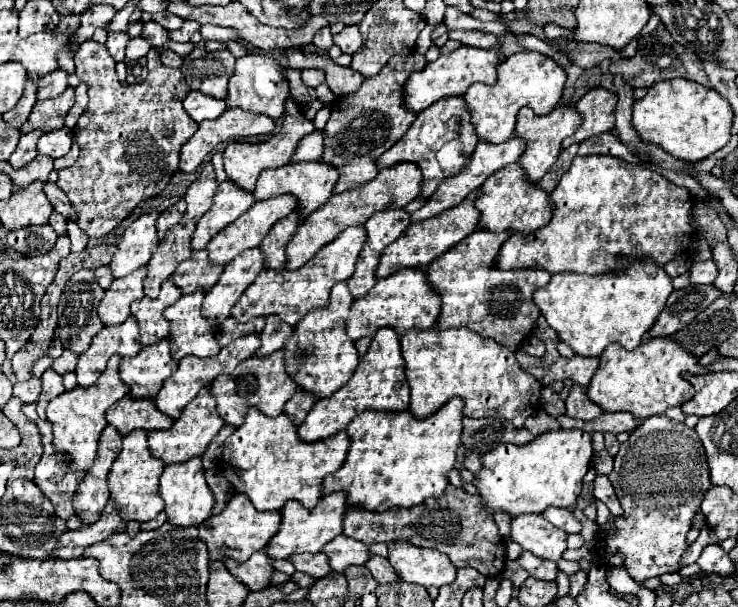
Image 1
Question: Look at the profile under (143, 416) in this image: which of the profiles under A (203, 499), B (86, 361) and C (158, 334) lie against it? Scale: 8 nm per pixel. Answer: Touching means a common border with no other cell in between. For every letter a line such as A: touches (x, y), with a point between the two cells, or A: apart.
A: apart
B: apart
C: apart

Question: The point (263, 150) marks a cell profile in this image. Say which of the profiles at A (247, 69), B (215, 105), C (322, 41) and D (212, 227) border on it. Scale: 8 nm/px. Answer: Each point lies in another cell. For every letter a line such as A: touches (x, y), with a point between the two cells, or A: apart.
A: touches (284, 105)
B: apart
C: apart
D: touches (238, 186)

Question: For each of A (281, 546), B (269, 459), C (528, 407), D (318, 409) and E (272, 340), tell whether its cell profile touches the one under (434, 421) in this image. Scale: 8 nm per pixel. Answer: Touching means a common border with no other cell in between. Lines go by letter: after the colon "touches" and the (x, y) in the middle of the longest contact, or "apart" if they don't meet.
A: touches (339, 491)
B: touches (341, 464)
C: touches (439, 408)
D: touches (374, 410)
E: apart

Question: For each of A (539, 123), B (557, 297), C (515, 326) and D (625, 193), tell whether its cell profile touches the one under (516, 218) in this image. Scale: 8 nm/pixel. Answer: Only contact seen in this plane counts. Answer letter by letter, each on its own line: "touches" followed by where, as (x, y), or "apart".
A: touches (523, 174)
B: apart
C: touches (494, 231)
D: touches (540, 227)

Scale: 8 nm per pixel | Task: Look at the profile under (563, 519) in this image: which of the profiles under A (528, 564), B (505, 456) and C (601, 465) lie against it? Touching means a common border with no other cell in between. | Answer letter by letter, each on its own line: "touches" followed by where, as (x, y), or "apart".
A: apart
B: touches (557, 507)
C: apart

